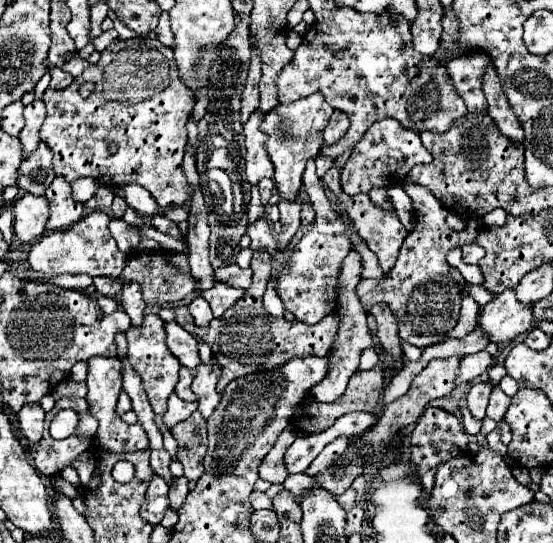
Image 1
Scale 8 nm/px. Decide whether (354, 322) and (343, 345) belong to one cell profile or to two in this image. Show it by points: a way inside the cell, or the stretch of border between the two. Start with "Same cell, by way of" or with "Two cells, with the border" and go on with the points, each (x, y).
Same cell, by way of (342, 331)

